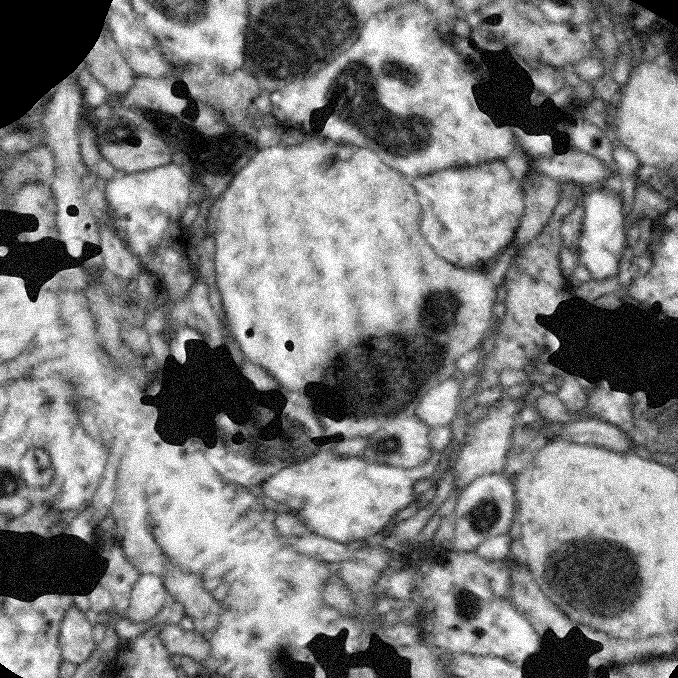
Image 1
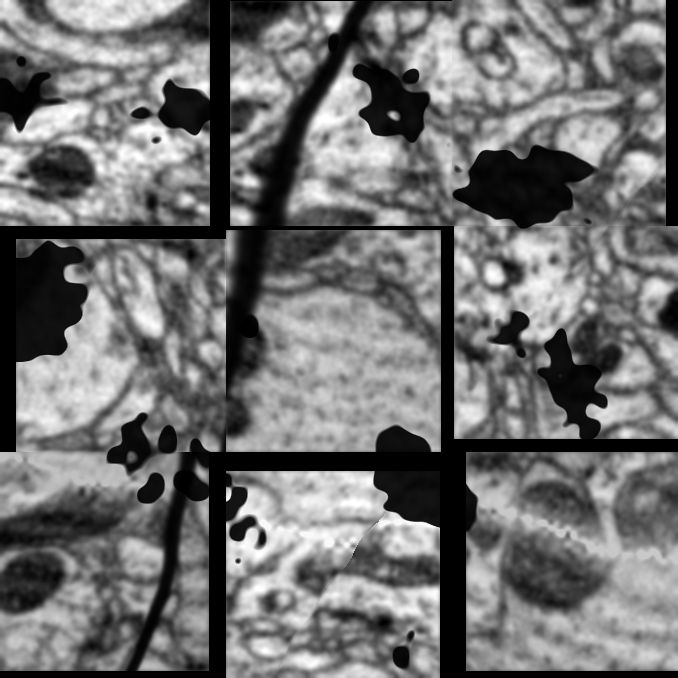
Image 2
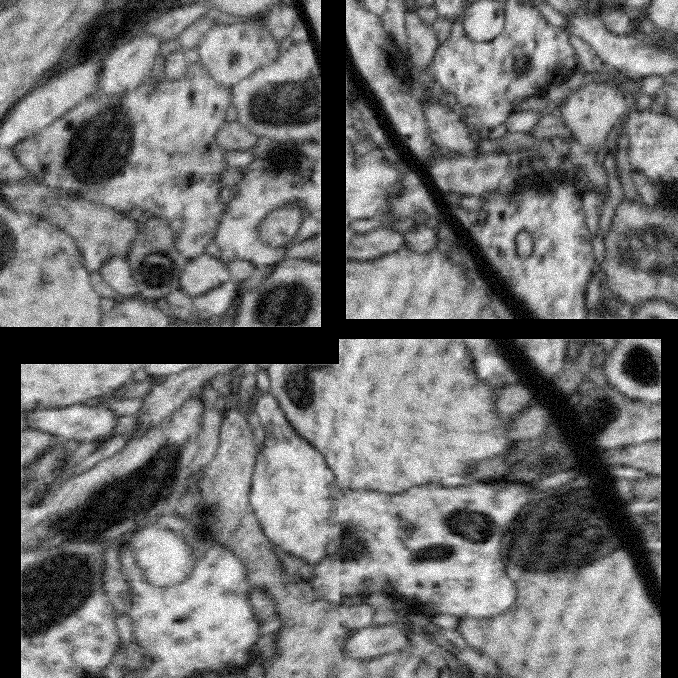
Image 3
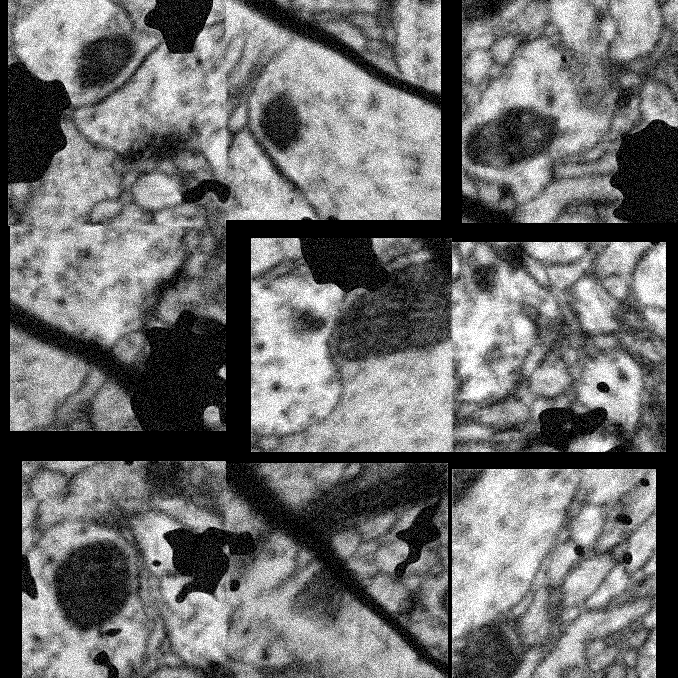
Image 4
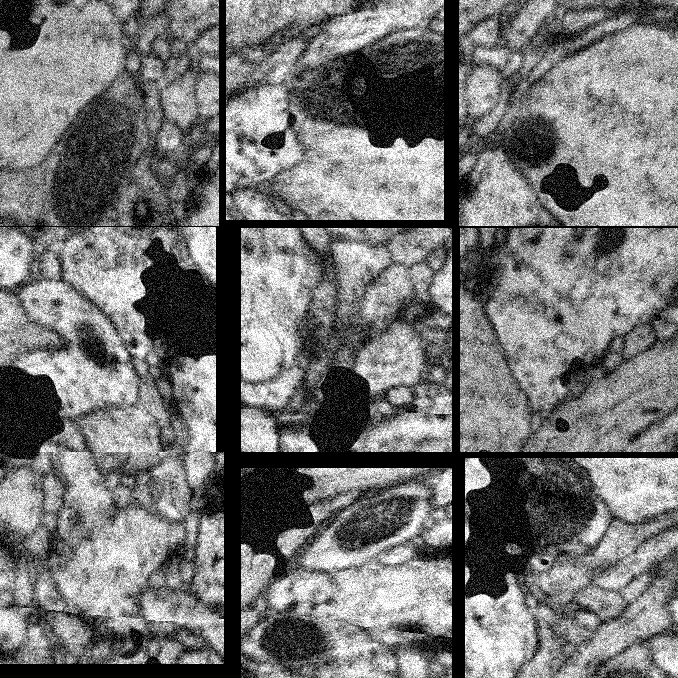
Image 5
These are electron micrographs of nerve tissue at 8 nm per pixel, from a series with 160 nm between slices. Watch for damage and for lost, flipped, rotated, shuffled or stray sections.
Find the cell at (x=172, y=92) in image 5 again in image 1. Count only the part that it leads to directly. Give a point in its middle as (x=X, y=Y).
(x=401, y=442)

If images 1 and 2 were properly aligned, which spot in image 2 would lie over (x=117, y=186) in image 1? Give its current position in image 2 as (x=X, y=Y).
(x=566, y=288)

